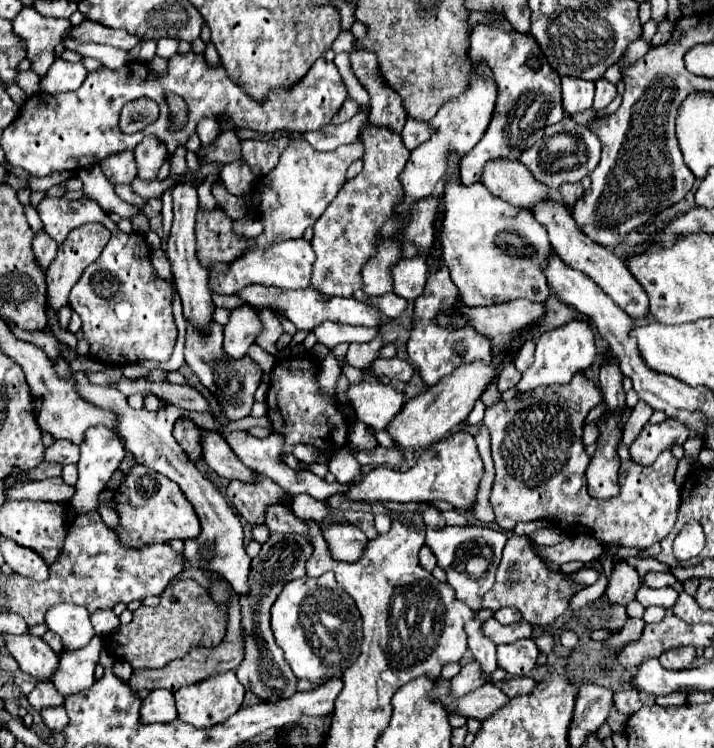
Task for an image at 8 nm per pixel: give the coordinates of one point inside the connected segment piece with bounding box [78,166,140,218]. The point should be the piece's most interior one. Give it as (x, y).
(96, 186)

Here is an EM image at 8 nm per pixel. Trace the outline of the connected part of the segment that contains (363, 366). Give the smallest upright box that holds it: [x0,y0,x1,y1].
[346,336,384,374]

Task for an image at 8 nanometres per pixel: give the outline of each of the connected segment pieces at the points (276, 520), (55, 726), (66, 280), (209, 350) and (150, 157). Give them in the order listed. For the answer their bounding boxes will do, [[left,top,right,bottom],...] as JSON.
[[266,504,312,542],[40,706,68,730],[46,224,110,310],[184,322,262,420],[134,136,170,180]]

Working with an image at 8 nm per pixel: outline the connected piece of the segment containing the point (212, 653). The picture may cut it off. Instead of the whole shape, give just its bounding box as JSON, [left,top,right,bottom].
[130,588,244,692]

